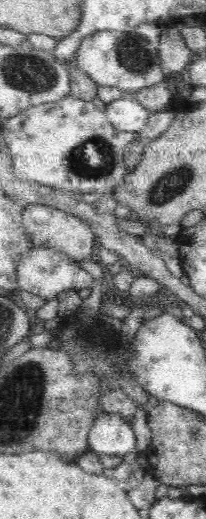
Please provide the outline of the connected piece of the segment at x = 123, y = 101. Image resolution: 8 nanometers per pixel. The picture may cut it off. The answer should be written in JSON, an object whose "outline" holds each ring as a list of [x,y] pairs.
{"outline":[[[123,96],[106,104],[105,115],[108,122],[118,131],[139,132],[147,123],[151,112],[148,112],[131,96]]]}

